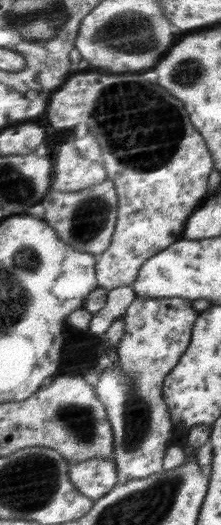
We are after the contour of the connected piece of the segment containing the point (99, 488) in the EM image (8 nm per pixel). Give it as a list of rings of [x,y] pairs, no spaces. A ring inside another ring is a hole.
[[[88,459],[70,464],[69,477],[77,491],[95,502],[113,490],[117,476],[117,464],[110,459]]]

